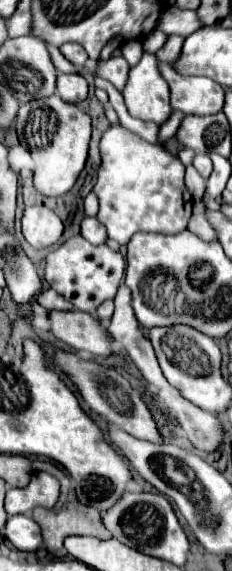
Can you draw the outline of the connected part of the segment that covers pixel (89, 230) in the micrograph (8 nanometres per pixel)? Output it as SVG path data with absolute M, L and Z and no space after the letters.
M88 216L82 220L82 236L92 244L104 244L108 238L106 226L96 218L88 218Z

